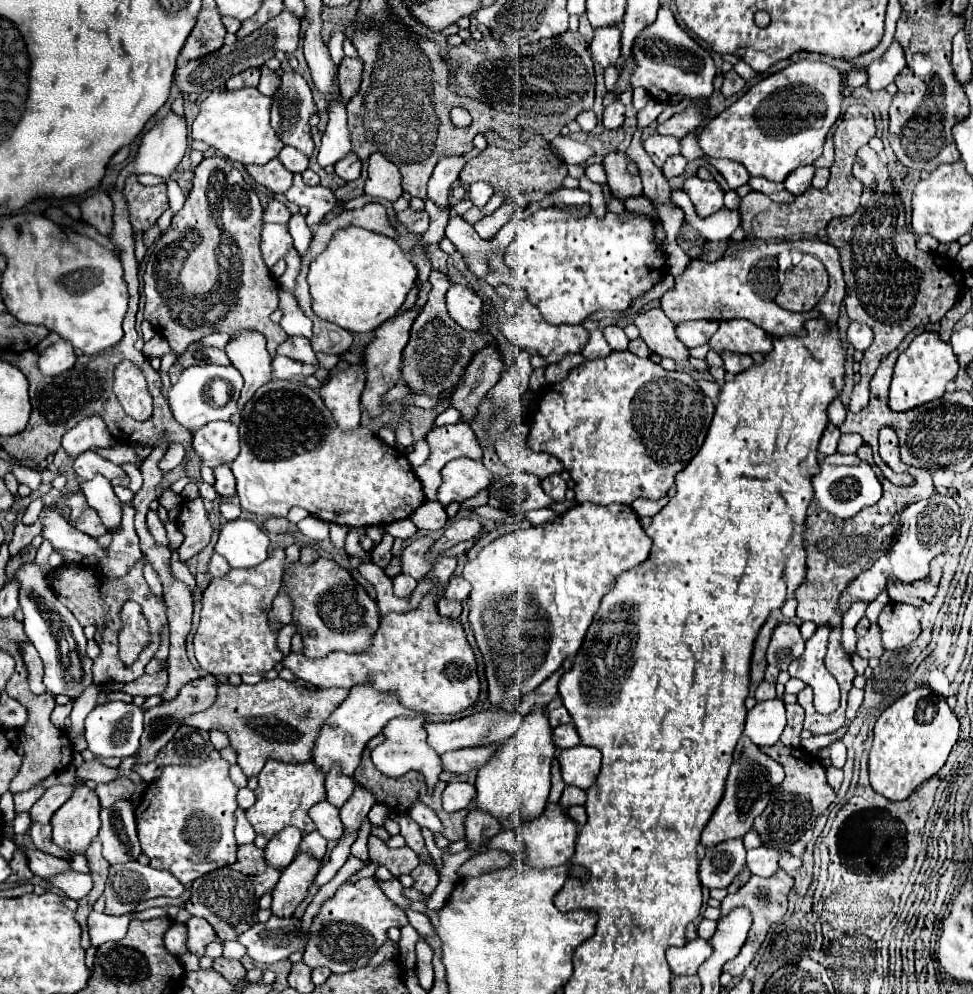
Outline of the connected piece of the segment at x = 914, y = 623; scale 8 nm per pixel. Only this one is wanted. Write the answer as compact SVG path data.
M887 604L879 616L879 626L885 650L905 648L921 634L919 620L915 618L915 608L909 604Z

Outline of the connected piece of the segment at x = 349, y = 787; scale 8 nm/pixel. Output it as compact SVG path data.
M333 764L329 768L329 772L325 774L325 788L327 788L327 800L341 808L349 798L351 798L351 792L355 792L355 780L347 774L341 772L339 764Z

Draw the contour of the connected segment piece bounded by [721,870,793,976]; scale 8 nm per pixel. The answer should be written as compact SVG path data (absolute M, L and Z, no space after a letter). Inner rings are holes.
M777 870L777 872L775 872L773 876L769 876L769 878L751 876L751 880L749 880L739 892L727 894L727 898L725 898L723 904L721 904L721 916L727 916L727 912L731 912L731 908L743 906L743 908L747 908L747 910L751 912L753 920L749 930L749 938L747 938L745 946L743 946L743 952L739 952L737 958L733 958L731 962L727 962L727 964L723 966L723 972L729 972L731 976L741 976L741 974L745 972L745 968L753 962L753 958L755 958L759 946L763 944L765 934L769 932L771 924L779 922L779 920L785 916L785 912L787 912L787 892L791 890L791 886L793 886L793 878L787 876L783 870Z

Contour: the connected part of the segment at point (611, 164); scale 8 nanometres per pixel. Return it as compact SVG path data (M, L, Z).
M609 152L603 160L605 172L607 172L607 184L611 188L611 194L615 198L629 198L639 196L643 192L639 168L633 160L627 158L625 152Z

